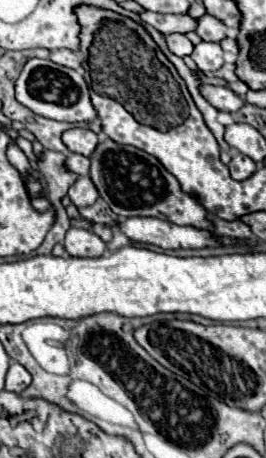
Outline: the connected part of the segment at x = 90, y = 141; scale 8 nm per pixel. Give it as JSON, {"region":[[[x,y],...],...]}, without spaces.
{"region":[[[70,129],[62,135],[64,145],[72,151],[72,153],[80,153],[84,157],[92,157],[94,149],[98,147],[98,135],[92,133],[90,129]]]}

